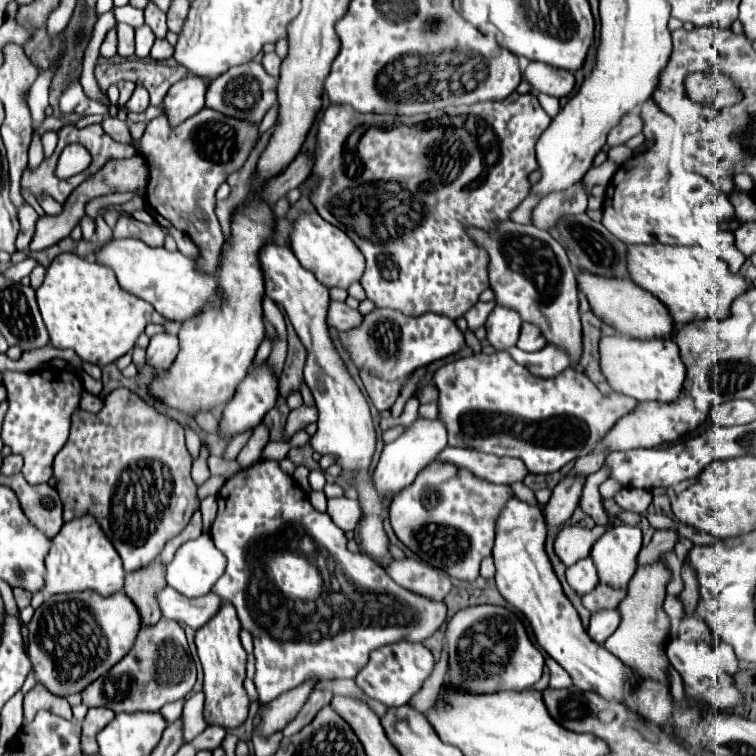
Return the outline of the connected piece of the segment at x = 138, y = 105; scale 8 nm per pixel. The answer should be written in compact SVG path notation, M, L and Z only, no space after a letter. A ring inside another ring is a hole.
M136 86L136 90L132 92L132 96L130 96L130 100L126 102L126 110L128 112L144 112L146 108L148 108L148 92L146 92L146 88L142 88L142 86Z

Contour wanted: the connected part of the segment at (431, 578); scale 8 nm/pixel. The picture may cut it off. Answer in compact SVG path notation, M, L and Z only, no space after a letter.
M392 558L392 564L388 564L386 574L402 588L428 596L432 600L444 600L452 588L452 580L446 572L414 558Z

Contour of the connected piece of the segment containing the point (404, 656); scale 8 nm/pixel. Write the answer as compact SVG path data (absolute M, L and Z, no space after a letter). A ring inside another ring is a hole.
M394 642L384 648L372 650L370 662L356 676L356 684L364 690L364 694L368 694L374 700L380 700L384 706L402 706L412 700L412 696L422 688L424 680L432 674L432 670L434 670L434 656L424 644L420 644L420 642Z

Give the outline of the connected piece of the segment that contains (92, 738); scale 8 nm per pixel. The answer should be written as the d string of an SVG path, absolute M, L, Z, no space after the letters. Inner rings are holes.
M90 708L84 722L82 722L82 752L96 754L98 742L96 734L114 718L114 712L108 708Z

